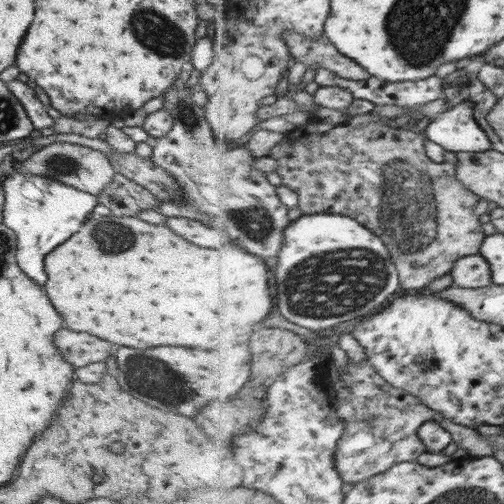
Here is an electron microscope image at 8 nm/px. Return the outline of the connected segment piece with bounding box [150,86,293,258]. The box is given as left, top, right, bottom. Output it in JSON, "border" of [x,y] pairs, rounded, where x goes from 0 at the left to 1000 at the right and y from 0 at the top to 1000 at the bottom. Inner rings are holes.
{"border":[[[371,171],[363,179],[341,177],[329,187],[325,216],[335,218],[345,232],[341,254],[302,290],[300,321],[321,337],[335,341],[347,353],[363,387],[355,399],[319,399],[304,415],[329,431],[361,431],[397,437],[423,454],[452,456],[464,476],[480,492],[492,492],[520,510],[552,508],[565,486],[565,460],[581,442],[571,429],[571,409],[556,397],[552,371],[532,357],[532,345],[508,329],[508,310],[488,294],[488,282],[452,282],[427,276],[417,244],[407,232],[401,210],[383,200],[389,177]]]}

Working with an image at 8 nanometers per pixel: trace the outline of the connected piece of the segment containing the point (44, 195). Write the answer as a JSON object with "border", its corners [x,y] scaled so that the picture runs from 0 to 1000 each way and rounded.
{"border":[[[32,339],[6,361],[10,403],[6,440],[34,468],[34,522],[75,563],[87,563],[87,512],[111,488],[131,480],[175,438],[175,425],[194,409],[190,387],[147,373],[103,351]]]}

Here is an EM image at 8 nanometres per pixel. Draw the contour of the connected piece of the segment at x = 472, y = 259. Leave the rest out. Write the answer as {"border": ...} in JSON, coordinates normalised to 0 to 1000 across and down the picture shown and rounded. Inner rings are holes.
{"border":[[[956,504],[919,510],[905,522],[897,548],[901,567],[917,571],[956,571],[978,562],[976,526]]]}

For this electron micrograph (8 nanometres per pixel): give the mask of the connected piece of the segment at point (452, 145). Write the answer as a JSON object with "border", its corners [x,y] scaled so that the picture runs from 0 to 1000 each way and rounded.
{"border":[[[925,200],[869,228],[847,252],[851,278],[905,306],[972,302],[978,282],[944,234],[942,202]]]}

